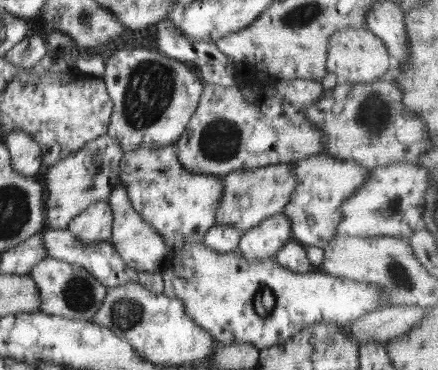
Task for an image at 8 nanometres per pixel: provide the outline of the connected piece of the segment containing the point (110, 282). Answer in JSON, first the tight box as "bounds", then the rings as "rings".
{"bounds":[42,229,164,294],"rings":[[[43,229],[42,239],[46,247],[46,257],[64,262],[75,263],[84,267],[91,275],[100,281],[107,289],[125,285],[129,282],[140,283],[153,293],[160,294],[164,291],[164,279],[161,272],[145,272],[129,267],[120,257],[115,244],[109,240],[100,242],[85,242],[75,239],[71,231]]]}

